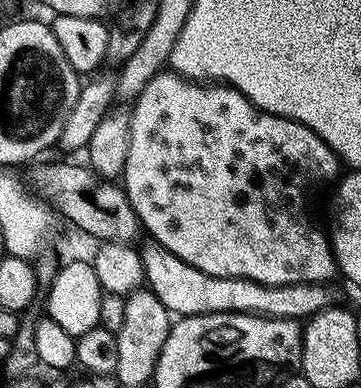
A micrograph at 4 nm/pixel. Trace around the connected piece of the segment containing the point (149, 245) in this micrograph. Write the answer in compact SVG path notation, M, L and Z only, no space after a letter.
M146 238L139 247L144 282L174 316L211 313L257 313L259 316L304 320L321 310L332 308L338 301L338 291L332 284L263 285L253 280L209 275L173 255L155 238Z

